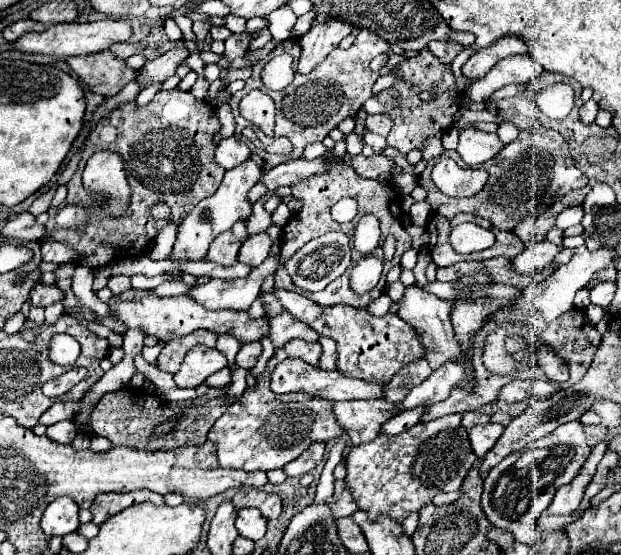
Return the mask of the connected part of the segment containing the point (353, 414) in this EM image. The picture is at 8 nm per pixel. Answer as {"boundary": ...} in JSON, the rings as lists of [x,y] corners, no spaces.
{"boundary":[[[357,400],[357,402],[333,402],[333,414],[337,422],[349,434],[349,446],[361,446],[371,442],[381,424],[395,414],[395,404],[387,400]]]}

